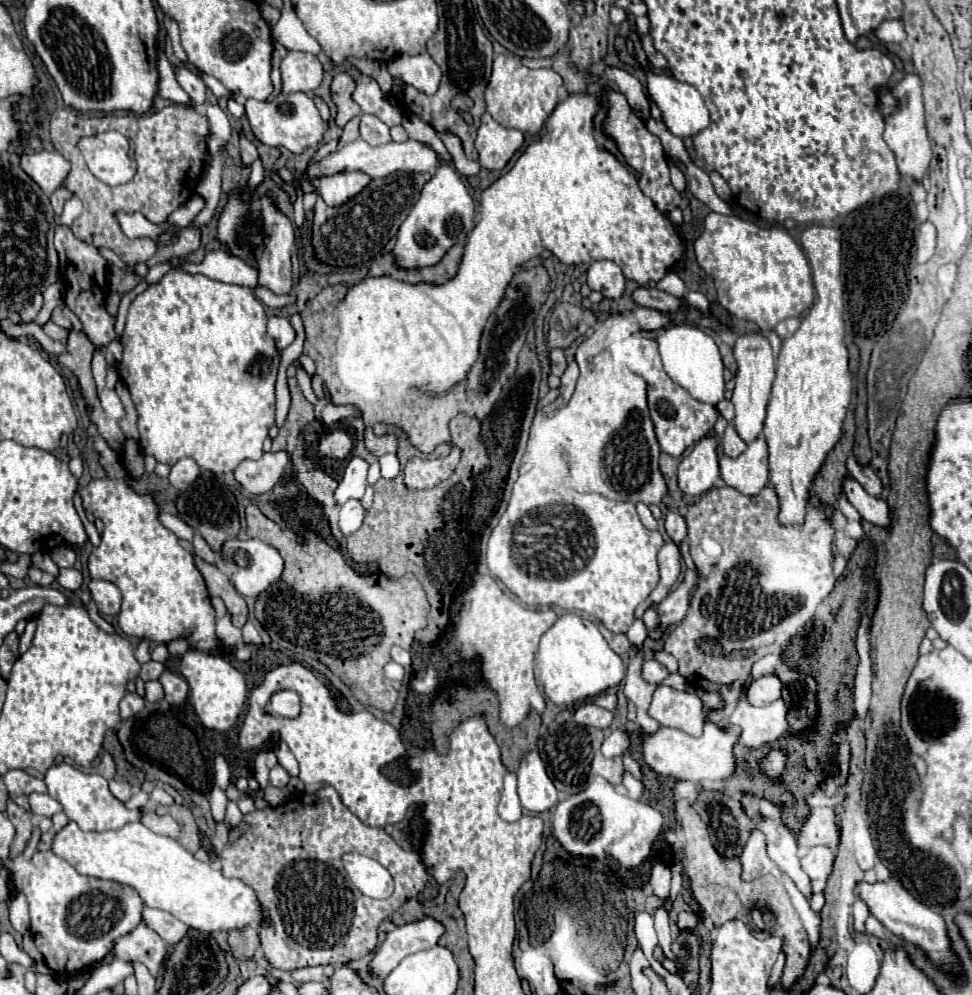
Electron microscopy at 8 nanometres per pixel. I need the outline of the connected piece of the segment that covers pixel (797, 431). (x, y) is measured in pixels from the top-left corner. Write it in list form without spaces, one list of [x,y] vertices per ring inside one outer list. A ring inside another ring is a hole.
[[[812,226],[800,238],[810,268],[814,270],[812,278],[816,302],[802,320],[800,330],[782,342],[782,352],[778,356],[780,368],[776,368],[776,380],[764,422],[764,436],[770,452],[770,484],[774,486],[780,502],[778,520],[784,526],[800,526],[804,522],[806,508],[812,498],[812,484],[828,452],[840,440],[842,422],[852,400],[842,320],[844,300],[840,282],[840,238],[842,232],[834,226]]]

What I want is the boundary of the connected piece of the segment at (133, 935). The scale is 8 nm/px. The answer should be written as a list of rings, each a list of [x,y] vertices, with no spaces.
[[[140,922],[140,926],[134,928],[130,934],[116,940],[112,954],[108,954],[102,962],[110,962],[114,958],[120,958],[124,962],[142,962],[146,964],[150,974],[158,978],[166,954],[168,954],[168,944],[144,922]]]

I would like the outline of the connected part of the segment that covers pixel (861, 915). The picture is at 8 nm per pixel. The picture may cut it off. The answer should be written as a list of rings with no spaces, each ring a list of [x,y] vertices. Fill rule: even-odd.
[[[857,900],[853,905],[853,919],[854,919],[854,930],[857,933],[863,933],[865,931],[865,922],[870,912],[868,907],[862,900]]]

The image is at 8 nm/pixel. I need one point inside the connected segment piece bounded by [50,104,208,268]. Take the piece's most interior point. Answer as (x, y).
(164, 180)

